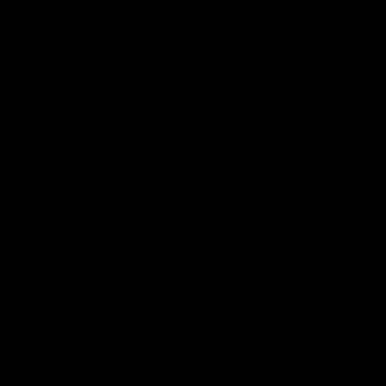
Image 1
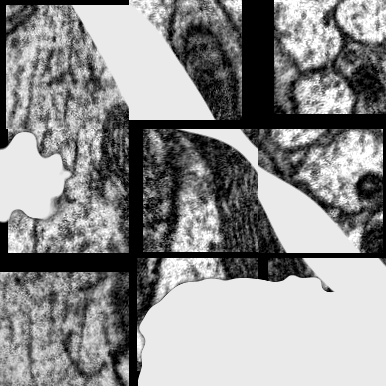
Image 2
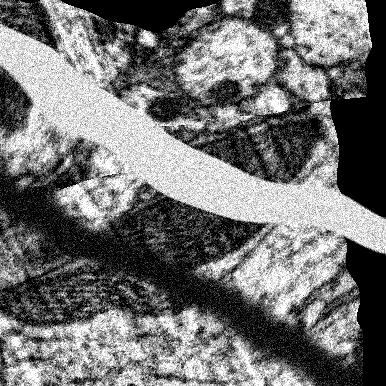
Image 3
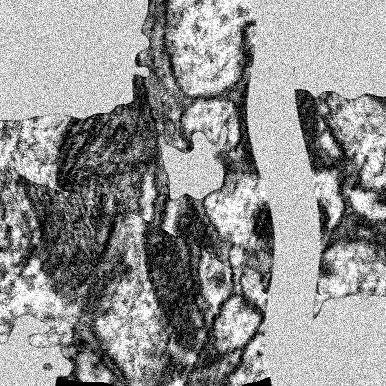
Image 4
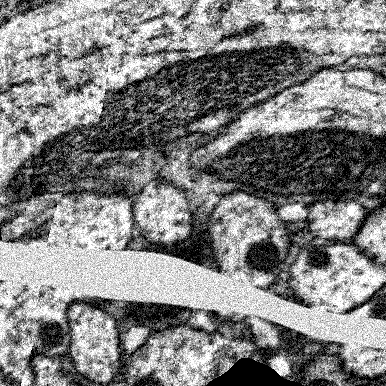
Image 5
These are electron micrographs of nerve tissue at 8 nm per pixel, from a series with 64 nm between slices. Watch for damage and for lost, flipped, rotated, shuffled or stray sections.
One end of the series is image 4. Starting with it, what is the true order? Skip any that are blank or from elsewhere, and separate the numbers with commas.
4, 5, 3, 2

